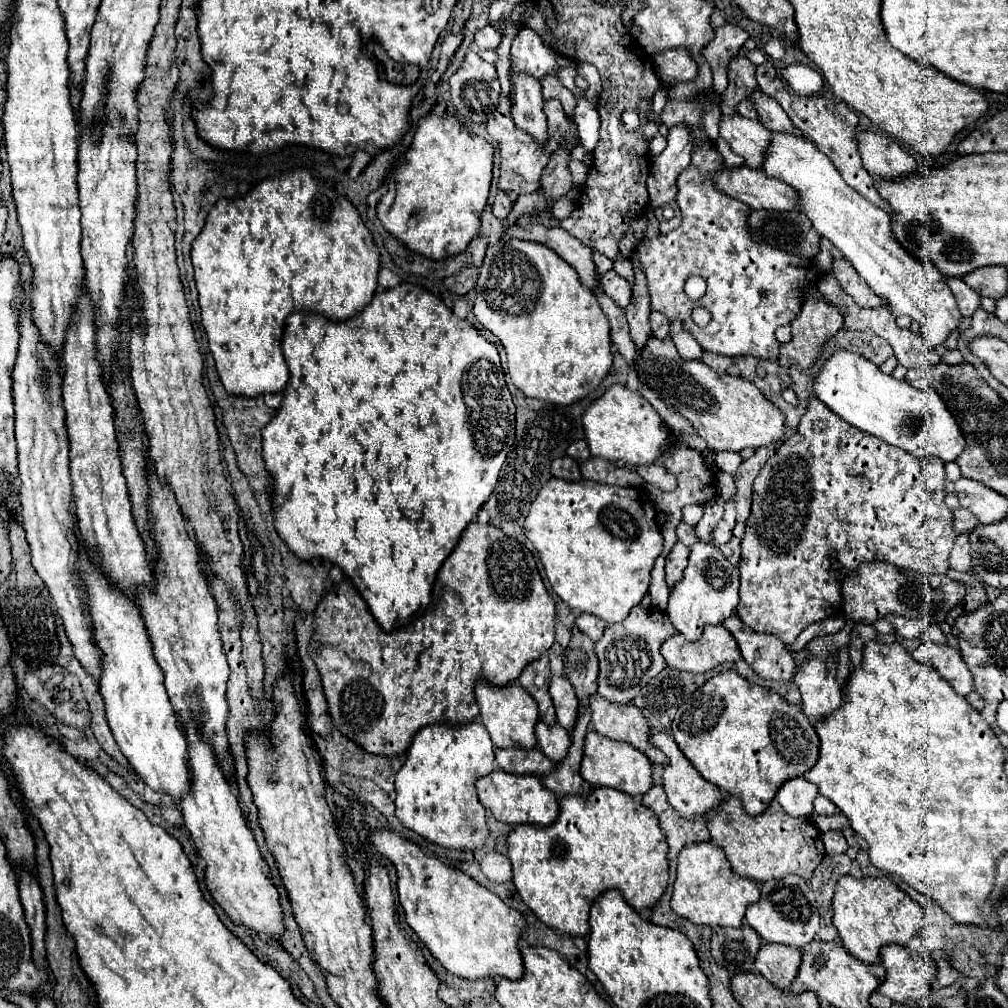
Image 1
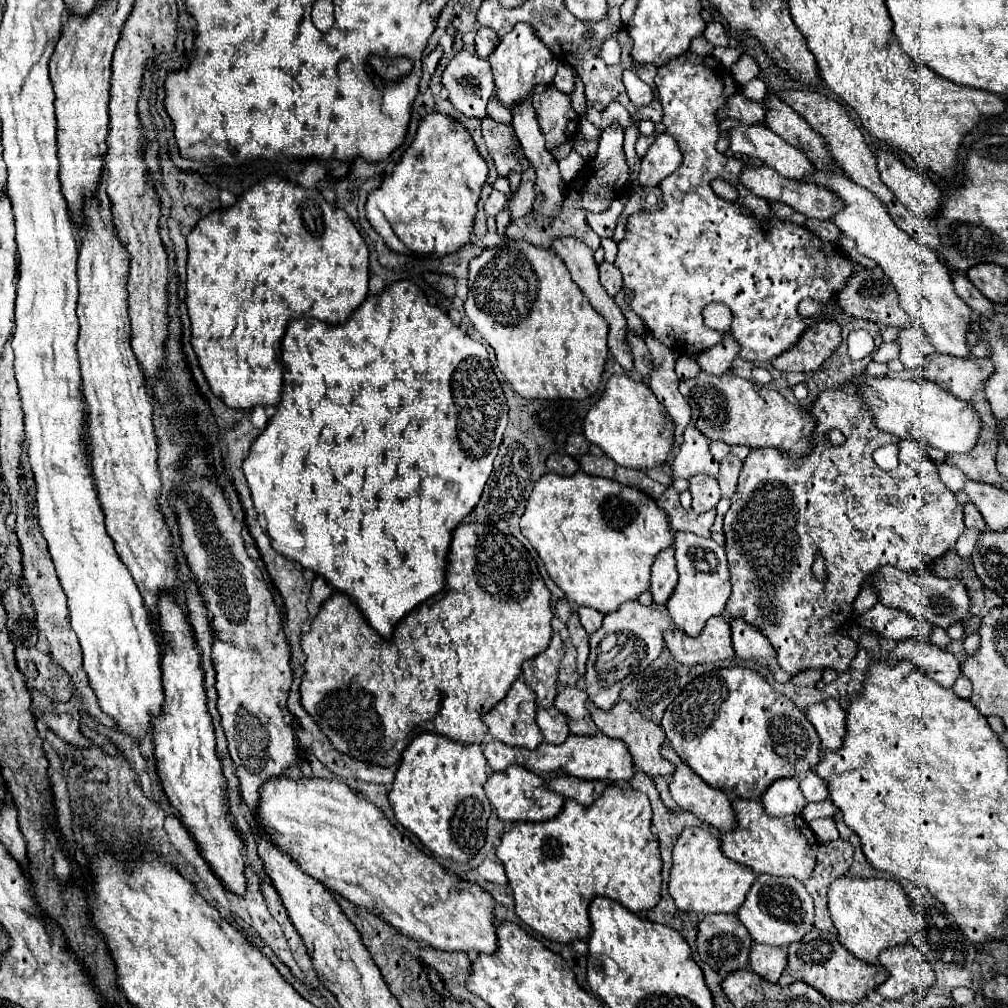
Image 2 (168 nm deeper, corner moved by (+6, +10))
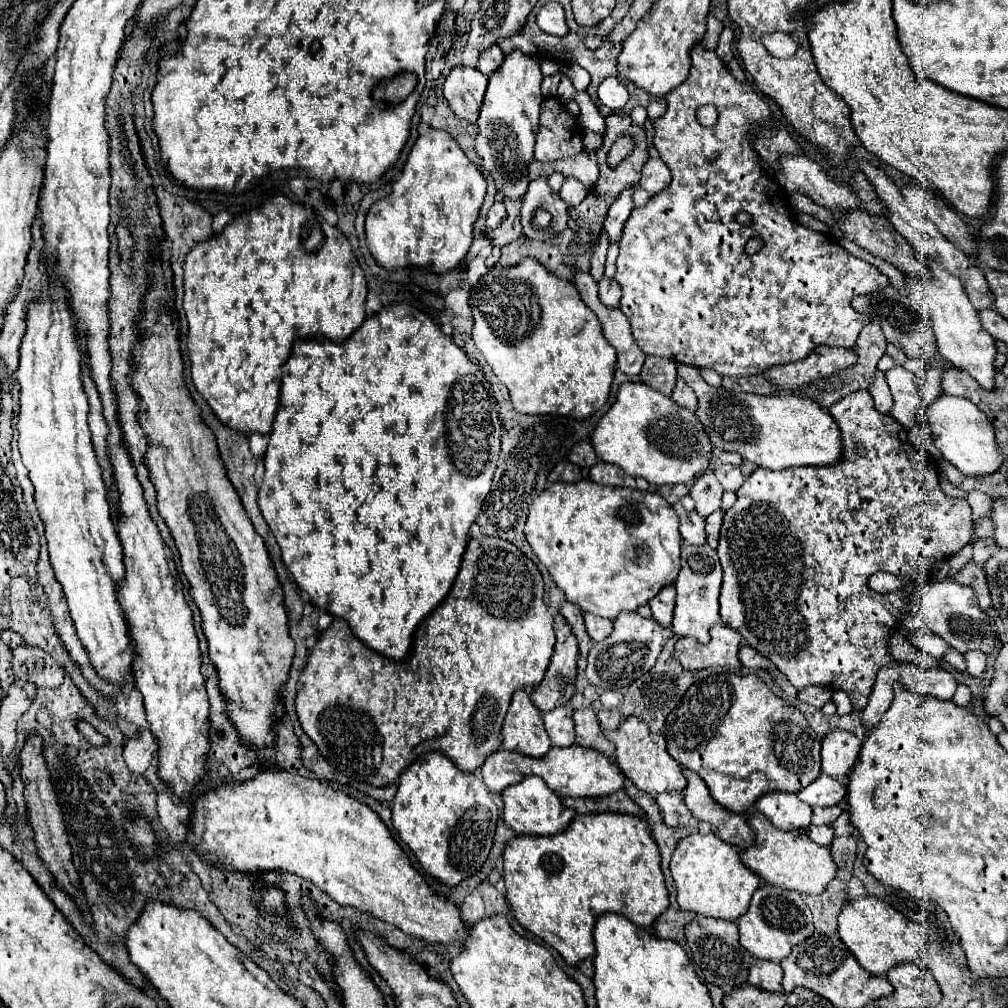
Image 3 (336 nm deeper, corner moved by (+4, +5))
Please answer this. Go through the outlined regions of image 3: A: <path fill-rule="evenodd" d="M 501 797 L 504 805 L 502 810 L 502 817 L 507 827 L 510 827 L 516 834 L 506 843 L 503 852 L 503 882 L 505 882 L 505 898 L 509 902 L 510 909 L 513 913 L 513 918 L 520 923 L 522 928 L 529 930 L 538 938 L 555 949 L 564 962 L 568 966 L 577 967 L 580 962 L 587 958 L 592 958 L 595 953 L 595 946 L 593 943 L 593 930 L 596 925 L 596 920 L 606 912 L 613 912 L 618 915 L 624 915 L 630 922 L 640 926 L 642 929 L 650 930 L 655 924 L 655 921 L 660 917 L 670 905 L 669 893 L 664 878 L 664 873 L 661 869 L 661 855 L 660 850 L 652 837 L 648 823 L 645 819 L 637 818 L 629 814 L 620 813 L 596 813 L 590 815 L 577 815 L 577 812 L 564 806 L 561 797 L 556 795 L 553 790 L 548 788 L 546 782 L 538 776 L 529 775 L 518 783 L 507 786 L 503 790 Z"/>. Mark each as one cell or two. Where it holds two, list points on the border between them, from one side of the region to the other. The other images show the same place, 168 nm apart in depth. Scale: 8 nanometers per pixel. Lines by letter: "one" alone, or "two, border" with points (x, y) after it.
A: two, border (576, 815), (561, 832), (551, 835), (516, 835)

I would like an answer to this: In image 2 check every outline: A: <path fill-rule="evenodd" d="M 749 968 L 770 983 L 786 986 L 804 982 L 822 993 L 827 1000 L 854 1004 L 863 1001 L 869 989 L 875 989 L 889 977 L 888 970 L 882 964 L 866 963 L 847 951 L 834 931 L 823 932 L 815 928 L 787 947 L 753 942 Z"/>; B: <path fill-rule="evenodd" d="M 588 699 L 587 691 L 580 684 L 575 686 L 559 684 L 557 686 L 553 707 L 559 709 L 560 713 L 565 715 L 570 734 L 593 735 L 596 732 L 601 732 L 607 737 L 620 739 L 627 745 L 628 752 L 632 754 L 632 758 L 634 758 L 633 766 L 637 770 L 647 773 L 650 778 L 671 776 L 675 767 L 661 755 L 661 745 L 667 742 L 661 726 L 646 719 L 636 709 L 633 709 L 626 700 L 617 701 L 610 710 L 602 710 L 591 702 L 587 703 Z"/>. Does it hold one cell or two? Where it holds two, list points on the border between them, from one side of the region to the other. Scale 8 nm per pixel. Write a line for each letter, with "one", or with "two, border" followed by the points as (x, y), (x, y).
A: two, border (787, 947), (787, 964), (777, 981)
B: two, border (588, 703), (589, 714), (599, 731)

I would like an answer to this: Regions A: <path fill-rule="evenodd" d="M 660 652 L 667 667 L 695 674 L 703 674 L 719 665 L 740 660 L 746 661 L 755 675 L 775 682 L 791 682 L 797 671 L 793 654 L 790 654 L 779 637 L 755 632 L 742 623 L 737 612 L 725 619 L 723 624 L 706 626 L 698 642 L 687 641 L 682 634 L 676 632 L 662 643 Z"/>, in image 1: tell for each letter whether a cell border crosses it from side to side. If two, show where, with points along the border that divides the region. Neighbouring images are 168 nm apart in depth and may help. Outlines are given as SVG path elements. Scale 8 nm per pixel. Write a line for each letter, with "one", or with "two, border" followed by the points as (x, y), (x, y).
A: two, border (723, 623), (723, 626), (733, 636), (740, 656), (743, 659)

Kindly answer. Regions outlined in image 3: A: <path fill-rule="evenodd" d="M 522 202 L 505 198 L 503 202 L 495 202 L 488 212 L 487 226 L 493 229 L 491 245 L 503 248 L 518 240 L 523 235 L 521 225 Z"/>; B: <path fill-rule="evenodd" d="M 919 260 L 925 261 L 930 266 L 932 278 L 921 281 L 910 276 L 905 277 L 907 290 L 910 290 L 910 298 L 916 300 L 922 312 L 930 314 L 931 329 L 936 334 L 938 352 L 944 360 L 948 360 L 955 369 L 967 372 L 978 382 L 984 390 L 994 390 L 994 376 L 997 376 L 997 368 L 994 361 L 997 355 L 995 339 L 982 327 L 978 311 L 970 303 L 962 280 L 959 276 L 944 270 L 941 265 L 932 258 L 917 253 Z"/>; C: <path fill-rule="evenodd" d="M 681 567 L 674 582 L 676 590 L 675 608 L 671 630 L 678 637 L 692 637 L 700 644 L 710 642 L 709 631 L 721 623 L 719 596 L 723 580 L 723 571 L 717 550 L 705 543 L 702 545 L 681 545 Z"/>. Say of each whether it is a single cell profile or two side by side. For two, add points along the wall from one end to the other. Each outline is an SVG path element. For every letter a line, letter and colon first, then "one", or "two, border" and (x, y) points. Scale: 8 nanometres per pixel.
A: two, border (503, 201), (506, 216), (493, 229)
B: one
C: one

